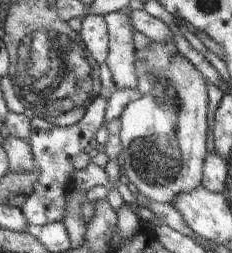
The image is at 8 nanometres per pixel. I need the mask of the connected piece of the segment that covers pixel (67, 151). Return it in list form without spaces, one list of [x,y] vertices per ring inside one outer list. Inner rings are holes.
[[[101,87],[86,102],[83,118],[68,127],[52,125],[49,121],[37,116],[30,120],[31,136],[28,143],[31,145],[36,168],[40,175],[35,183],[33,194],[21,205],[20,209],[31,226],[43,226],[47,223],[62,221],[65,218],[66,197],[72,186],[69,174],[74,170],[73,156],[84,152],[85,148],[90,145],[89,142],[96,138],[97,131],[101,130],[111,95],[112,91]]]

